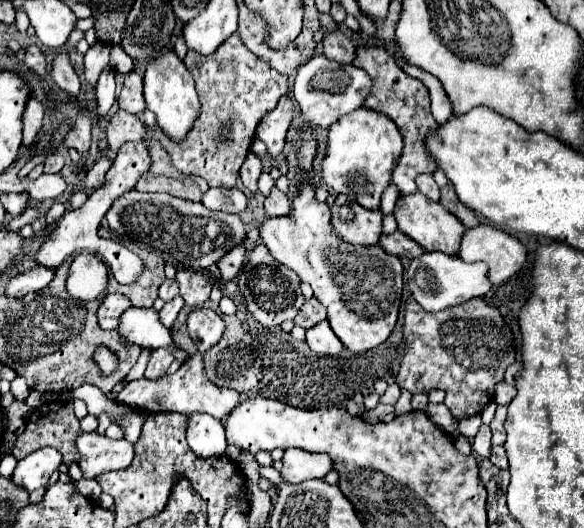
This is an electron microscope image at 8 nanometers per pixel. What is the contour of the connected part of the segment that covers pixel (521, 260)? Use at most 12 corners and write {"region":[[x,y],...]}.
{"region":[[490,225],[468,229],[460,259],[488,263],[492,285],[516,275],[528,251]]}

